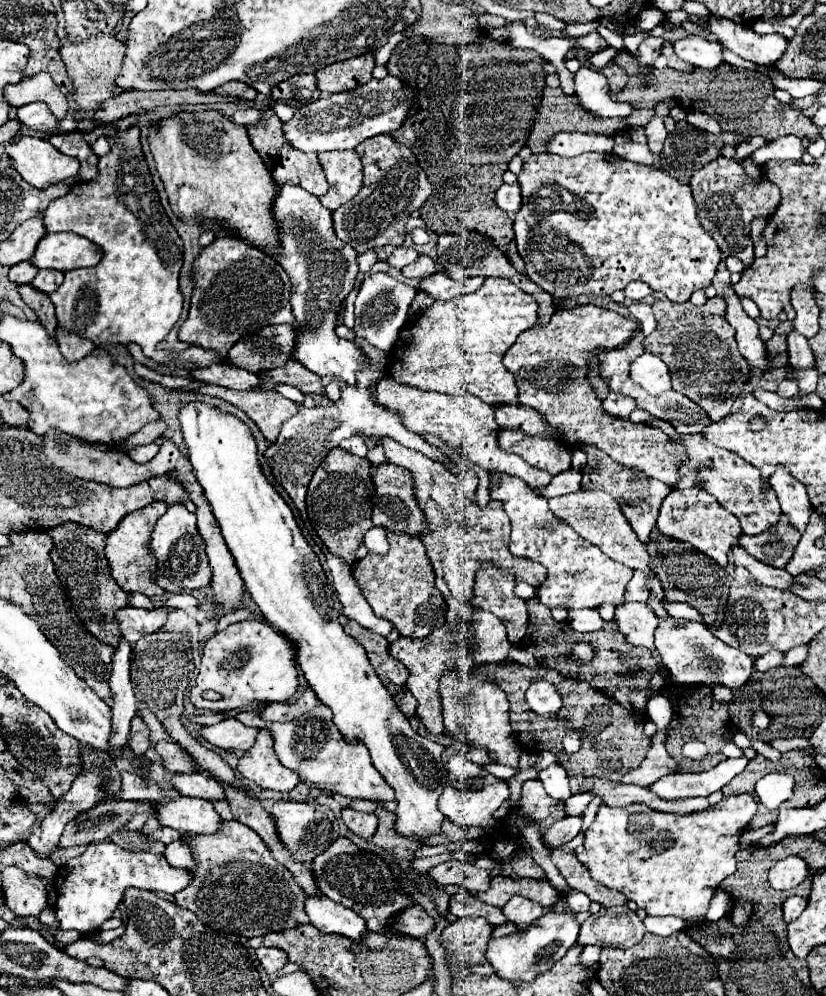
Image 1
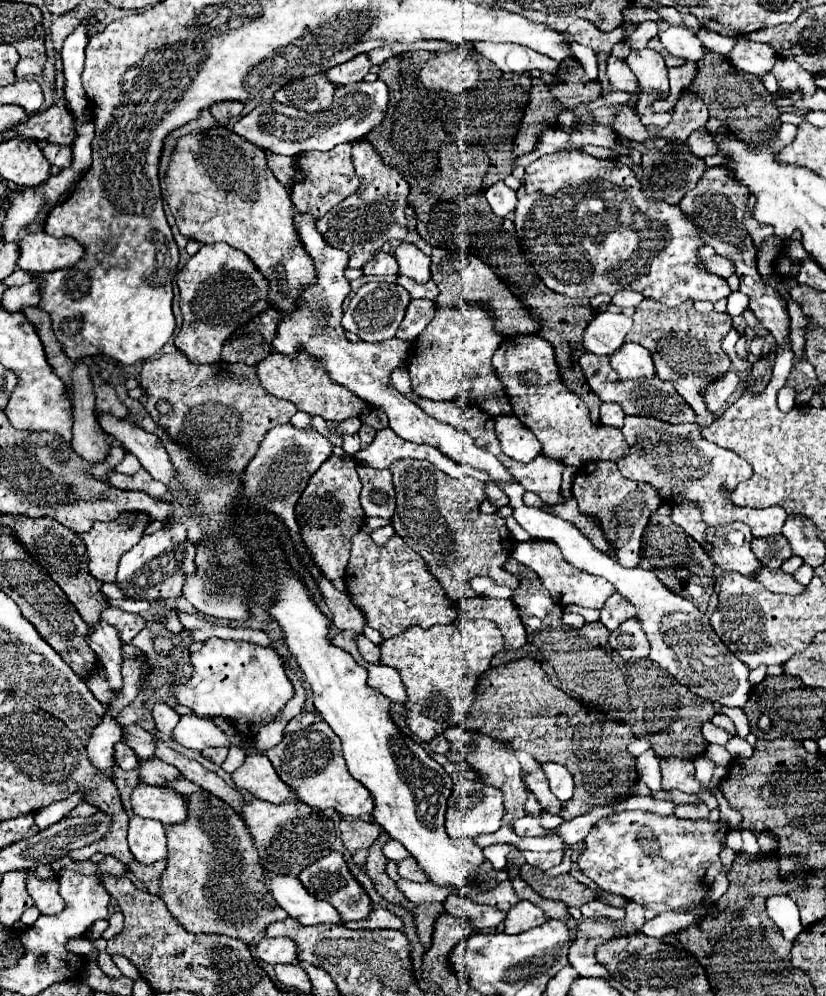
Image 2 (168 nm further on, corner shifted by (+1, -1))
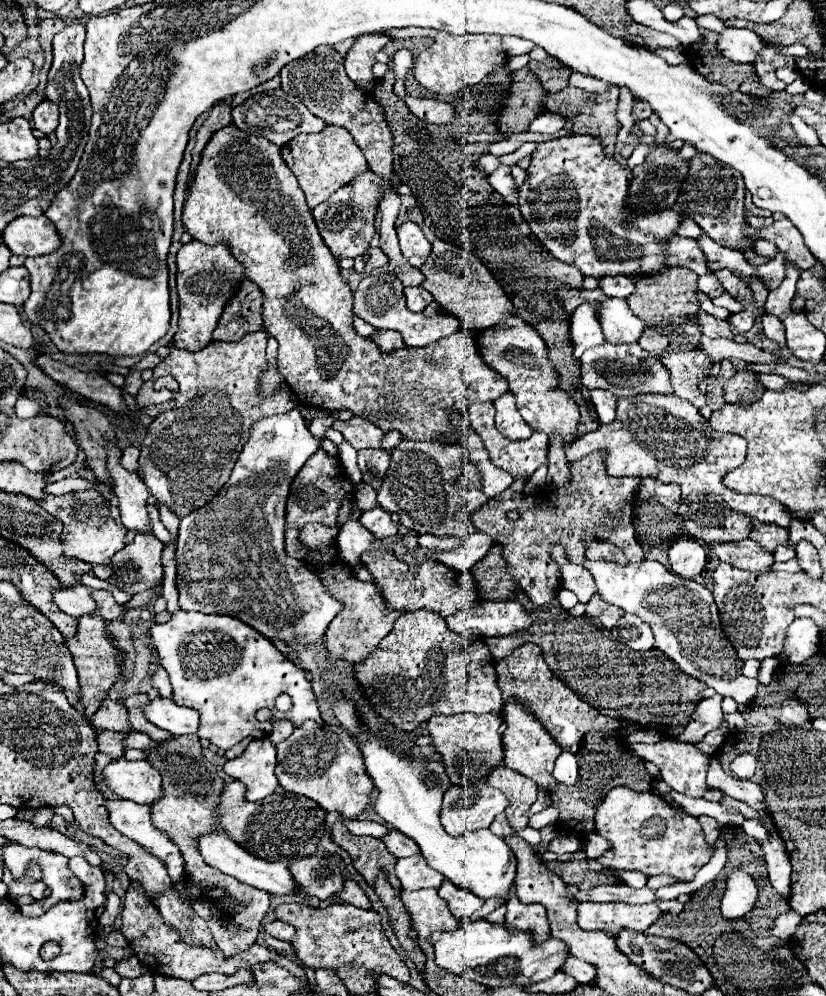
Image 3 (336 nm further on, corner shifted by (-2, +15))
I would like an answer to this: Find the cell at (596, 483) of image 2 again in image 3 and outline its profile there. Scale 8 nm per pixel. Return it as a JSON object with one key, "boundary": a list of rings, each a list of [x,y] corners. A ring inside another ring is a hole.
{"boundary":[[[592,452],[582,460],[570,462],[570,486],[550,488],[546,484],[540,486],[534,494],[514,492],[512,488],[508,488],[496,498],[490,498],[488,504],[484,504],[478,512],[474,512],[472,524],[478,530],[492,536],[492,540],[502,546],[506,570],[512,576],[514,584],[538,608],[542,608],[550,604],[550,600],[556,596],[562,584],[562,576],[558,572],[558,564],[554,564],[550,556],[550,548],[554,544],[562,544],[566,556],[570,556],[570,562],[582,564],[582,560],[586,560],[586,544],[590,542],[582,540],[582,544],[578,544],[578,532],[582,532],[582,528],[598,526],[598,540],[608,540],[614,546],[618,546],[626,554],[628,562],[644,560],[642,546],[636,542],[632,526],[632,504],[636,500],[638,484],[638,478],[608,476],[604,472],[602,452]],[[508,510],[518,510],[520,520],[508,520]]]}

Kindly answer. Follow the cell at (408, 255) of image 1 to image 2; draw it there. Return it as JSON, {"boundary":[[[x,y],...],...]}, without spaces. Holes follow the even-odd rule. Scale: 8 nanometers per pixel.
{"boundary":[[[377,252],[371,262],[363,266],[365,274],[377,274],[377,276],[395,276],[397,274],[397,260],[393,254]]]}

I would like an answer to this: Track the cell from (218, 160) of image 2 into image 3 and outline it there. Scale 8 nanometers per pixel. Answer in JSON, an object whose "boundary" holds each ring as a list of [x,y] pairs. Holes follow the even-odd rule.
{"boundary":[[[232,124],[218,130],[204,148],[196,178],[192,180],[192,188],[188,188],[182,224],[194,240],[208,246],[226,242],[234,258],[246,268],[246,276],[264,294],[264,330],[278,342],[280,374],[300,404],[318,410],[350,410],[384,432],[400,432],[404,440],[446,436],[456,444],[466,444],[464,434],[450,424],[450,412],[466,418],[466,408],[472,402],[494,402],[508,392],[506,380],[476,356],[476,342],[464,328],[424,348],[400,348],[398,352],[382,352],[370,338],[354,332],[352,290],[316,228],[296,176],[282,160],[280,148],[270,144],[270,140],[250,136]]]}

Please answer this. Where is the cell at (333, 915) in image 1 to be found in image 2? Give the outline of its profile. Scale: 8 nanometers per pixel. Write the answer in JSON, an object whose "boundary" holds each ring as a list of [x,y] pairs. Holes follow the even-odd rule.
{"boundary":[[[267,876],[265,884],[277,904],[287,910],[287,914],[299,920],[303,926],[317,924],[343,924],[339,912],[325,900],[317,900],[311,896],[303,884],[299,884],[297,876]]]}

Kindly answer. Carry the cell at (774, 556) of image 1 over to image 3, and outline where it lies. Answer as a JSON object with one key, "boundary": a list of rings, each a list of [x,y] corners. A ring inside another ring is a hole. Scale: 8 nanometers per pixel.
{"boundary":[[[752,518],[752,532],[750,538],[762,546],[764,552],[774,552],[780,544],[788,542],[788,530],[776,524],[764,524],[756,518]]]}

